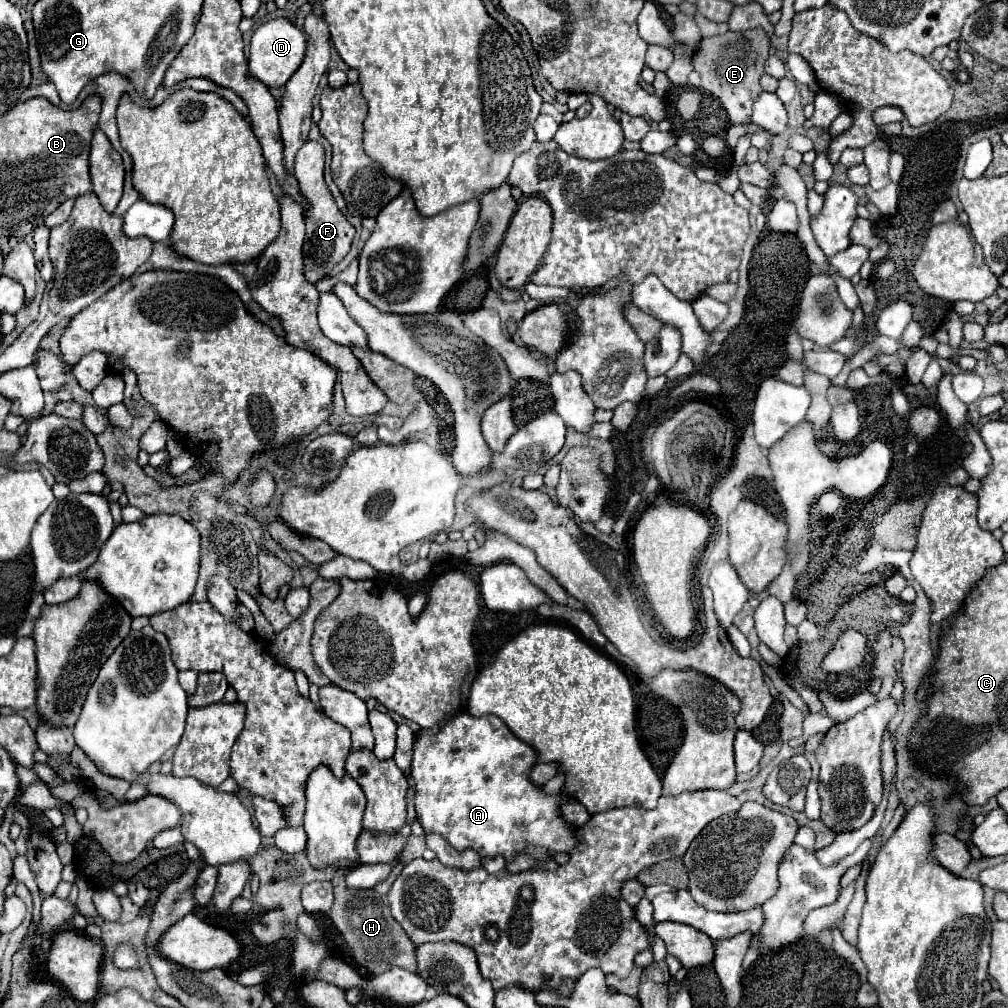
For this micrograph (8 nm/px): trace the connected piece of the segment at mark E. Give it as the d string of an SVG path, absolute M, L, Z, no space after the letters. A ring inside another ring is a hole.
M754 28L748 32L726 32L722 36L704 38L694 52L694 70L702 76L702 88L720 100L732 124L746 124L752 116L752 104L762 94L760 76L768 58L770 38L764 30Z

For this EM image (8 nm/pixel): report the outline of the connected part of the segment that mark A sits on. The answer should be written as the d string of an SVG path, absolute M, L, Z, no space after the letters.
M458 712L440 730L442 725L444 724L441 723L431 729L420 729L415 733L415 736L422 734L436 734L436 736L416 738L412 774L408 774L407 779L412 792L416 792L414 796L416 814L420 816L426 834L430 832L442 834L458 852L472 848L480 856L502 854L506 860L512 860L516 854L530 854L538 860L548 860L550 858L548 850L566 854L578 842L578 838L572 832L572 824L568 824L558 814L560 802L566 796L564 794L548 796L544 794L542 786L530 782L528 772L536 762L536 752L532 746L516 738L512 730L498 716L490 714L476 718L468 712Z

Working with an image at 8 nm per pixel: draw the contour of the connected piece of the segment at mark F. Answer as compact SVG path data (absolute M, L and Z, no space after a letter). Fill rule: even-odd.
M306 142L298 154L296 154L296 168L294 174L298 178L298 186L302 196L308 202L306 208L306 240L302 246L304 256L304 278L310 284L316 284L318 280L330 276L334 268L344 260L344 256L350 252L350 244L354 238L354 226L346 220L346 216L338 210L334 196L330 194L326 182L324 182L324 148L320 142Z

